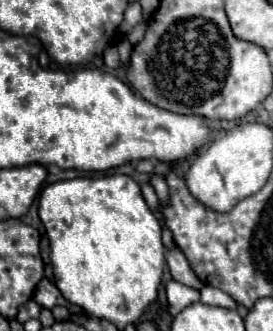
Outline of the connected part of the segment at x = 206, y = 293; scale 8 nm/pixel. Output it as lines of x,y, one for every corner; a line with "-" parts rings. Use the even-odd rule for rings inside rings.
205,285
201,289
201,301
207,303
207,305
215,305
215,307
225,307
225,309
237,309
237,303
233,301
231,295
223,293
221,289
215,289
215,287
209,287

